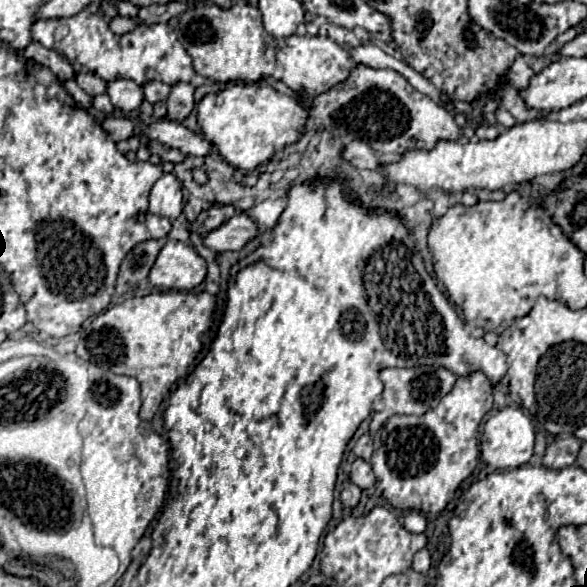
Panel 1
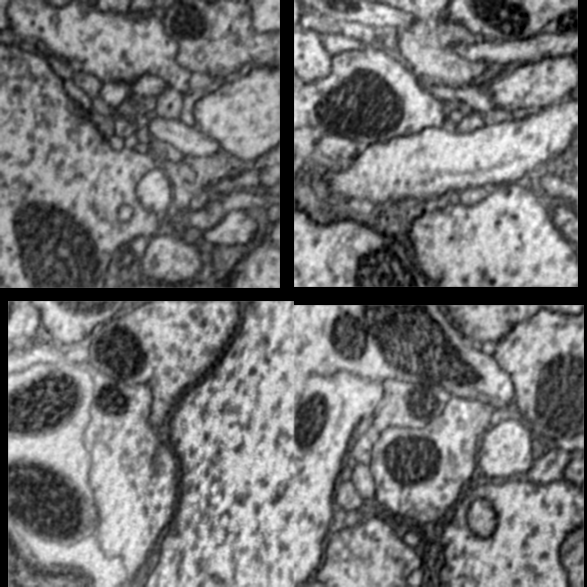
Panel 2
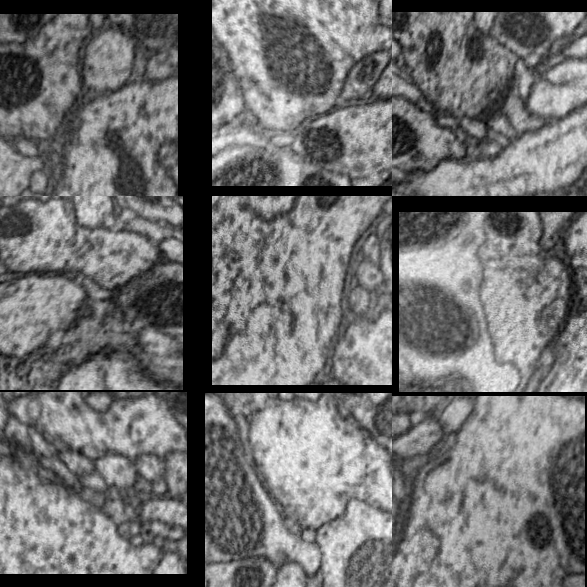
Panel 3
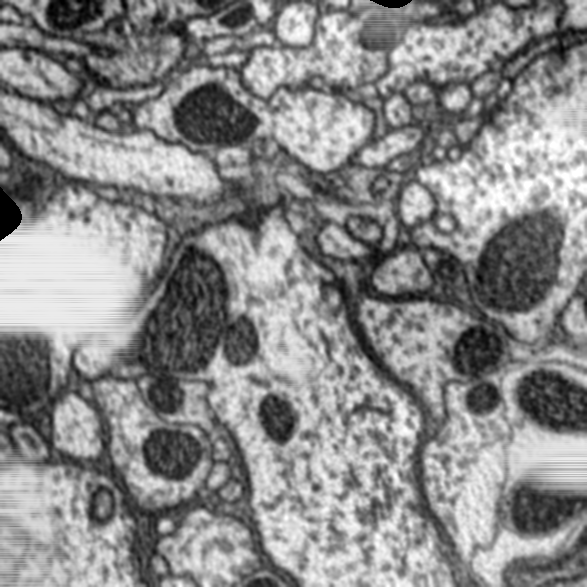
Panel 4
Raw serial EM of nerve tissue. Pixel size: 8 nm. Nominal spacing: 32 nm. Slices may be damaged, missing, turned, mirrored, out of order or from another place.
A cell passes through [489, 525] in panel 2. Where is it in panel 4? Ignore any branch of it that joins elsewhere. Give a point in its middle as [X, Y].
[103, 501]

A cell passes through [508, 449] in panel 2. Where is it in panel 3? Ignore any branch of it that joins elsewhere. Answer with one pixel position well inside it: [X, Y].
[108, 59]

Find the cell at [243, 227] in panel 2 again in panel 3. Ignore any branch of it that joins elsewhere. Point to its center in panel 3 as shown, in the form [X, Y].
[419, 438]

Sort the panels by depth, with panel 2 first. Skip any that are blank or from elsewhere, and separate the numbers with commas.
2, 4, 1, 3

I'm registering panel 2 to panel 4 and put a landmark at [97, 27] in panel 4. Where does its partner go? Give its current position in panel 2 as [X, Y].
[479, 29]

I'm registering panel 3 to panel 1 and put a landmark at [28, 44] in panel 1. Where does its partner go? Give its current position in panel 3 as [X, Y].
[6, 420]

